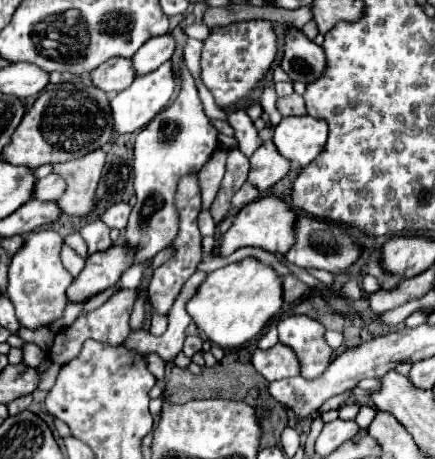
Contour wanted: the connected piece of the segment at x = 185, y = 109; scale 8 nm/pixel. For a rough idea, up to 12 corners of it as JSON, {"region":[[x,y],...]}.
{"region":[[183,61],[181,91],[135,141],[133,265],[179,227],[177,181],[219,145]]}

